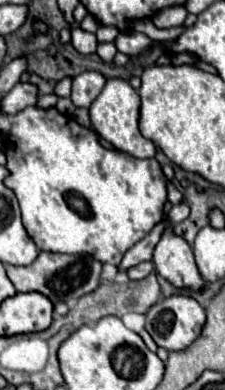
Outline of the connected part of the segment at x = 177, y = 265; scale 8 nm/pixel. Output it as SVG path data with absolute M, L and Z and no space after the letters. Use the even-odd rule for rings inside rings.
M166 228L154 250L154 264L156 272L174 288L186 288L192 294L200 294L208 284L194 262L192 248L180 236L174 236L170 228Z

